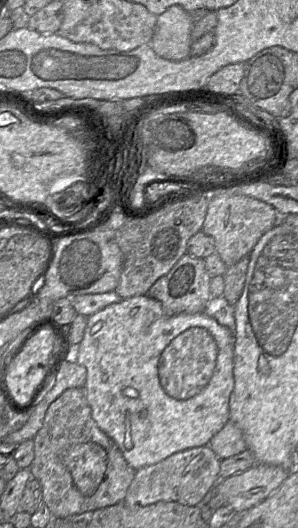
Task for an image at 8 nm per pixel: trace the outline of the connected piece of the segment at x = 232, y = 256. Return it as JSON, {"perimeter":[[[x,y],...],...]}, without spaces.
{"perimeter":[[[220,192],[210,197],[202,232],[214,239],[216,253],[229,267],[248,256],[263,234],[280,221],[282,217],[277,210],[266,202],[249,196]]]}

